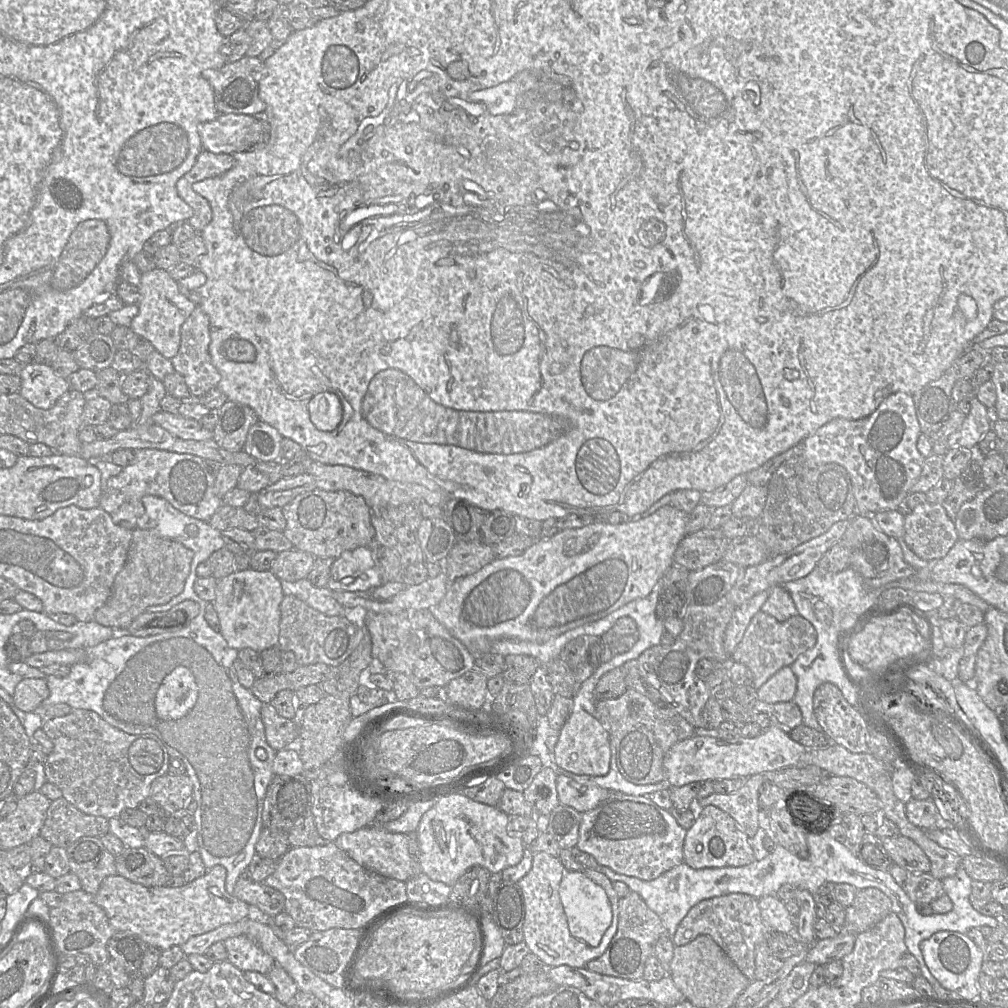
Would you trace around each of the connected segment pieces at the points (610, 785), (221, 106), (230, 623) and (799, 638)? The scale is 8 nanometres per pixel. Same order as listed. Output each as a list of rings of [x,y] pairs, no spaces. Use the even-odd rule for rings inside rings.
[[[610,743],[610,749],[611,749],[610,769],[608,773],[604,776],[573,774],[569,771],[559,768],[554,761],[554,758],[552,768],[557,774],[567,776],[573,779],[575,782],[578,783],[592,782],[610,791],[621,792],[629,795],[643,796],[645,794],[656,792],[658,790],[669,789],[670,783],[667,780],[655,784],[638,785],[625,779],[623,775],[619,772],[617,767],[615,745]]]
[[[244,56],[238,61],[226,63],[216,69],[206,69],[202,76],[210,83],[216,108],[221,114],[257,114],[265,109],[265,103],[259,96],[258,83],[265,73],[264,62],[259,57]]]
[[[249,568],[218,580],[213,605],[220,621],[219,632],[228,645],[237,650],[252,648],[259,653],[278,645],[283,597],[281,582],[271,570]]]
[[[759,610],[751,618],[741,641],[731,655],[731,660],[742,663],[751,670],[752,686],[758,690],[780,668],[790,666],[800,654],[813,647],[816,639],[815,628],[801,615],[797,614],[785,621],[778,621]]]

